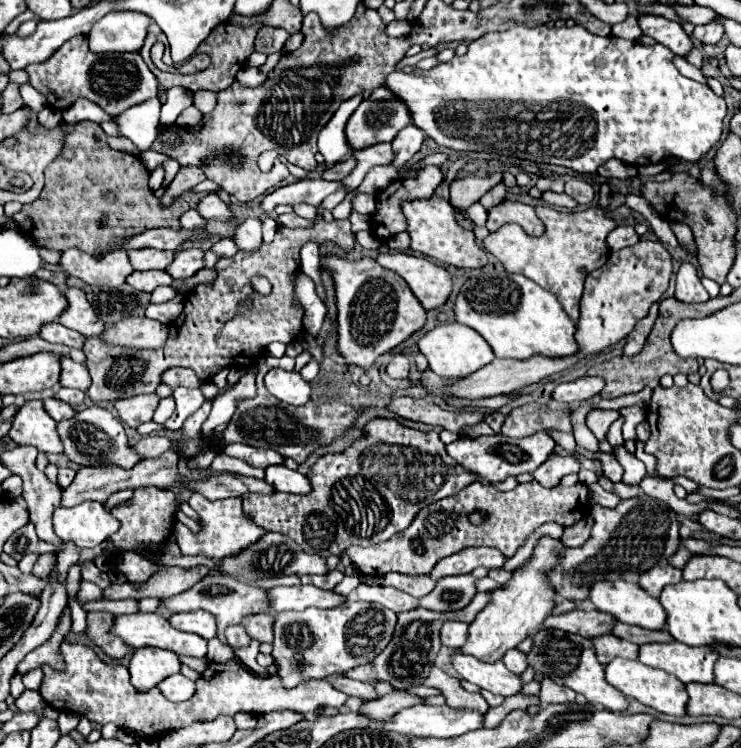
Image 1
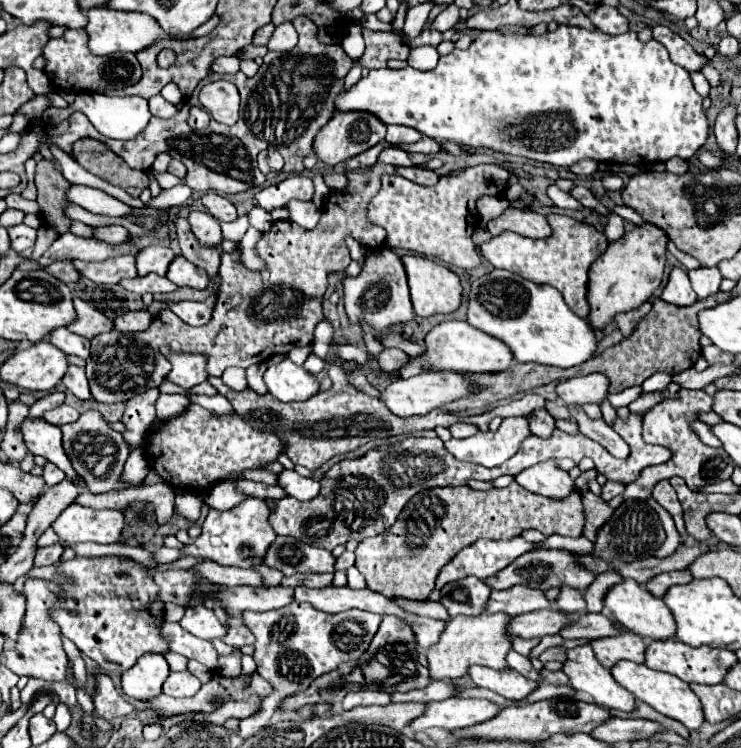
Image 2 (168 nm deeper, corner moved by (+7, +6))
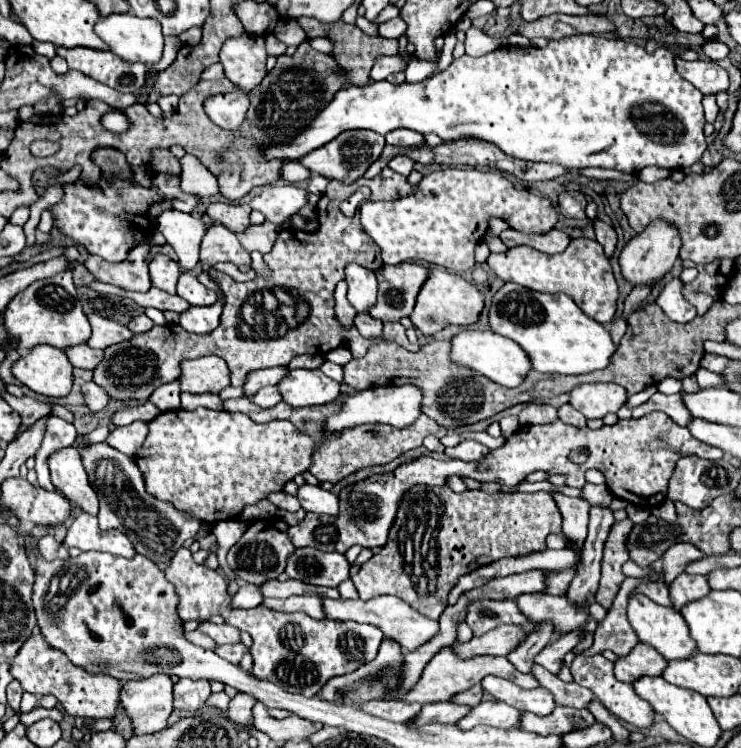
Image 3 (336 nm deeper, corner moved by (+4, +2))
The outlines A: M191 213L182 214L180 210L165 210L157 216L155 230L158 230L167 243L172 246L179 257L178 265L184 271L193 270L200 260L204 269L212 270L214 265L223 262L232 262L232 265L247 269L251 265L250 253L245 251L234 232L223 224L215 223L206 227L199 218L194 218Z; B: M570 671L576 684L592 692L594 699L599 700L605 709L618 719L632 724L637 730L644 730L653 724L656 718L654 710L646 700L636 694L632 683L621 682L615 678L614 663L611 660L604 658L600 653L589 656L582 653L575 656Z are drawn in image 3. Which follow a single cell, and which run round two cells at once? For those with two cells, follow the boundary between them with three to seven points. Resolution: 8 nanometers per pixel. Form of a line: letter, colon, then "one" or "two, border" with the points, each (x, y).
A: two, border (207, 227), (200, 239), (200, 259)
B: one

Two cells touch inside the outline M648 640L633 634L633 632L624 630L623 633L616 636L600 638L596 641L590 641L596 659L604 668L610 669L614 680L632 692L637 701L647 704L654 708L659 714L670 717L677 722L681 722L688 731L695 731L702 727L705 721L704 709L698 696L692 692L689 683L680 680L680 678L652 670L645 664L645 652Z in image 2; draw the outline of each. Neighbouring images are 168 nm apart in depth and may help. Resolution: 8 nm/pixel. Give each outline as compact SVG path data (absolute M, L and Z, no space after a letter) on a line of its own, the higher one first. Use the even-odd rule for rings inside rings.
M624 630L616 636L590 641L596 659L604 668L611 669L617 662L629 660L638 664L645 663L648 640Z
M629 660L617 662L614 667L610 669L610 672L620 686L623 686L623 688L626 688L626 690L634 694L637 701L654 708L656 712L663 714L663 716L681 722L688 731L695 731L702 727L705 721L702 702L700 702L698 696L692 692L689 683L680 680L680 678L674 675L652 670L652 668L648 668L645 663L638 664L637 662L631 662Z

